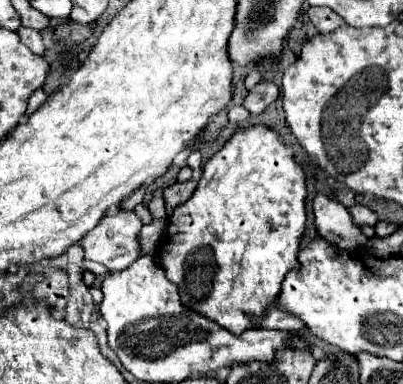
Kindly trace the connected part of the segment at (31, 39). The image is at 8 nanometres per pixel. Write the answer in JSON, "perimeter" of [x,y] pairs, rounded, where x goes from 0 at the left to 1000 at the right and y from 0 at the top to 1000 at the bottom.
{"perimeter":[[[50,73],[45,89],[50,89],[55,109],[60,109],[65,120],[74,120],[74,130],[84,130],[84,141],[109,141],[109,115],[104,115],[99,83],[74,78],[74,73]]]}

